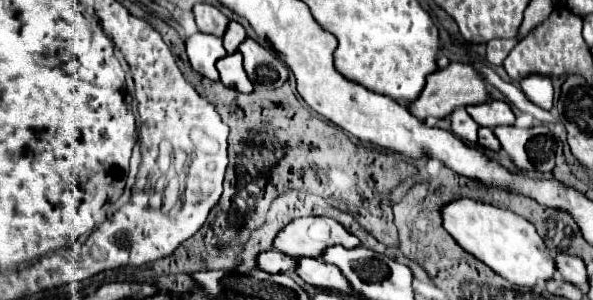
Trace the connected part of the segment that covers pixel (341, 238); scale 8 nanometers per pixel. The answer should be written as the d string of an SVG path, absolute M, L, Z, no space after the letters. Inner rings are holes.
M300 217L290 221L274 241L274 249L290 257L320 257L328 245L342 245L352 249L360 245L360 241L340 223L328 217Z

